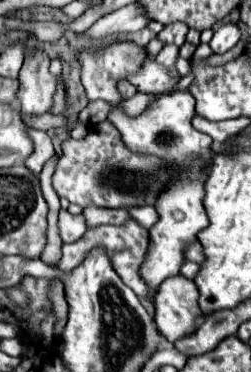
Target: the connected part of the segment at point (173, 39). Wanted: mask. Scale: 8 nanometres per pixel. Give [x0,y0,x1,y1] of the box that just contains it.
[157,23,187,47]

